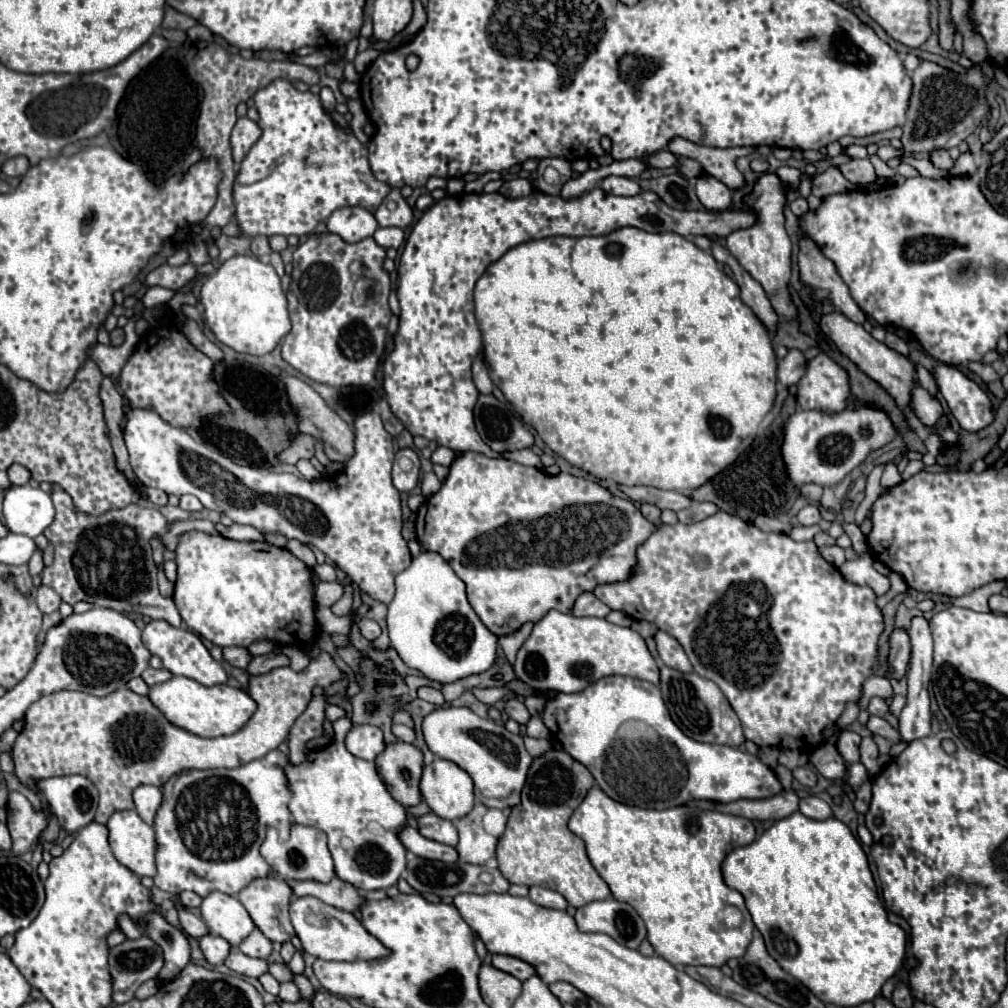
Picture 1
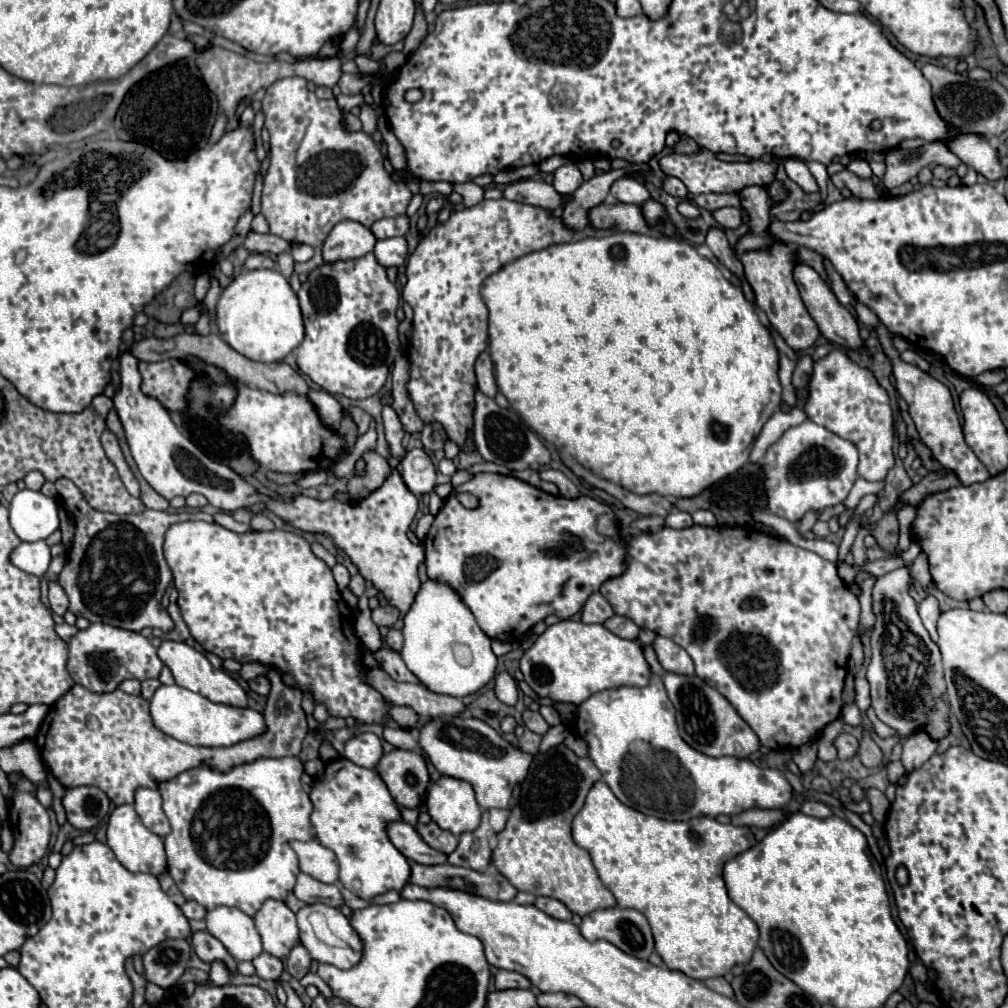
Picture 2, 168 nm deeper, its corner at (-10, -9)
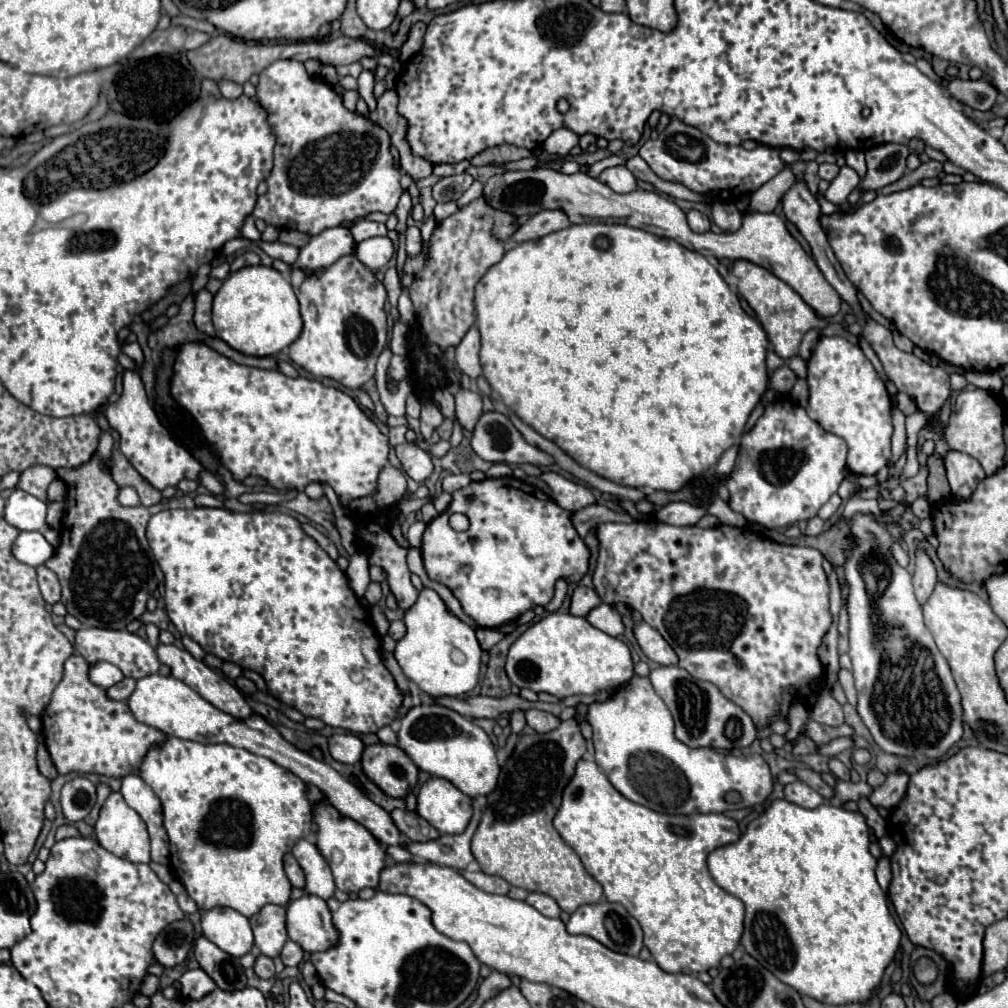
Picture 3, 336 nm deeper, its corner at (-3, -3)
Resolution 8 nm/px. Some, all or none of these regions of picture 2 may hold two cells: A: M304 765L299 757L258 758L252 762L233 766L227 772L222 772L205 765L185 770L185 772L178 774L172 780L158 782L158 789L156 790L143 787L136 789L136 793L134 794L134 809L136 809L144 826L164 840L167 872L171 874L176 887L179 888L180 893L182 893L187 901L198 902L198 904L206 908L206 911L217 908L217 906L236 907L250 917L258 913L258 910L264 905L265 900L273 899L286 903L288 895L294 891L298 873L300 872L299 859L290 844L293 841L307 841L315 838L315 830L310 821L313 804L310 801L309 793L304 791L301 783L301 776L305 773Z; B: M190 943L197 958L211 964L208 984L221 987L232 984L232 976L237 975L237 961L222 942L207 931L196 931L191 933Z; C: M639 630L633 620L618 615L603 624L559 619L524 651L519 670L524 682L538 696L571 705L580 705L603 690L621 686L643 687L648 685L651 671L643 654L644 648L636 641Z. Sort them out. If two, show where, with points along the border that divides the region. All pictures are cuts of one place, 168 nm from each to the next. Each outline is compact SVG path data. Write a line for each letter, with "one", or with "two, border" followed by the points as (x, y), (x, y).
A: two, border (157, 789), (161, 798), (161, 808), (170, 827), (170, 832), (163, 839)
B: two, border (210, 963), (219, 961), (232, 975)
C: two, border (602, 624), (619, 637), (635, 641)

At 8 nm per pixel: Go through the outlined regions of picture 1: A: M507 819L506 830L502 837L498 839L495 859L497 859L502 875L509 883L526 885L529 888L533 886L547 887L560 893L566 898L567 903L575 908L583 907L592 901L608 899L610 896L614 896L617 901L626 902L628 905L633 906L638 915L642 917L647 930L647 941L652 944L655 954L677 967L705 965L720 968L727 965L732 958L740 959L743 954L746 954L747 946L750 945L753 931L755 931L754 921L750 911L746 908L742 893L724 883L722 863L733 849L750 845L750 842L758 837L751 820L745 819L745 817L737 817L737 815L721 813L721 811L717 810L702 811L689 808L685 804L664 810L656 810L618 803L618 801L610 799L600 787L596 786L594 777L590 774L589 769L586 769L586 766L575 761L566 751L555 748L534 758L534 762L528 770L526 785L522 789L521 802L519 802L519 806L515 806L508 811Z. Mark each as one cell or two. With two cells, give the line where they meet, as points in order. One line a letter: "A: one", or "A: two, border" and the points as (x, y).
A: two, border (595, 786), (585, 795), (569, 816), (567, 826), (583, 842), (589, 861), (612, 895)

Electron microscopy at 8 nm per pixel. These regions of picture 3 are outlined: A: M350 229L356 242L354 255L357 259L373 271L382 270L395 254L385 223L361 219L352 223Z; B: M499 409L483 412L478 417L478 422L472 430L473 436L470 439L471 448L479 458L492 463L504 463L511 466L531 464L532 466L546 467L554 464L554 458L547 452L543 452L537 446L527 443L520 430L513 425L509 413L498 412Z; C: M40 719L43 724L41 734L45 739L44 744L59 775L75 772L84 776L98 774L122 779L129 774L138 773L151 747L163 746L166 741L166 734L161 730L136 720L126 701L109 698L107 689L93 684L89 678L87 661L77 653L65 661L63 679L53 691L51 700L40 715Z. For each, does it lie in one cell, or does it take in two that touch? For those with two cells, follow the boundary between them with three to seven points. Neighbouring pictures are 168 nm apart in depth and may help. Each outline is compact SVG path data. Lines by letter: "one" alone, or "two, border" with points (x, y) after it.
A: two, border (386, 236), (376, 235), (356, 243)
B: one
C: one

